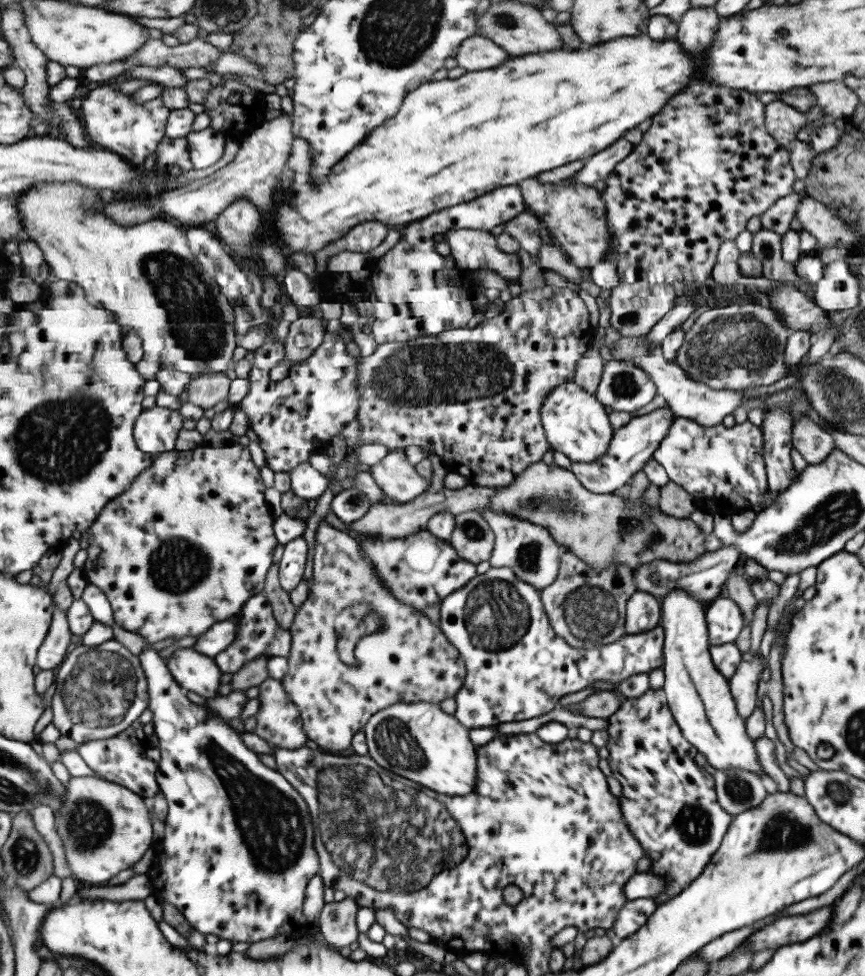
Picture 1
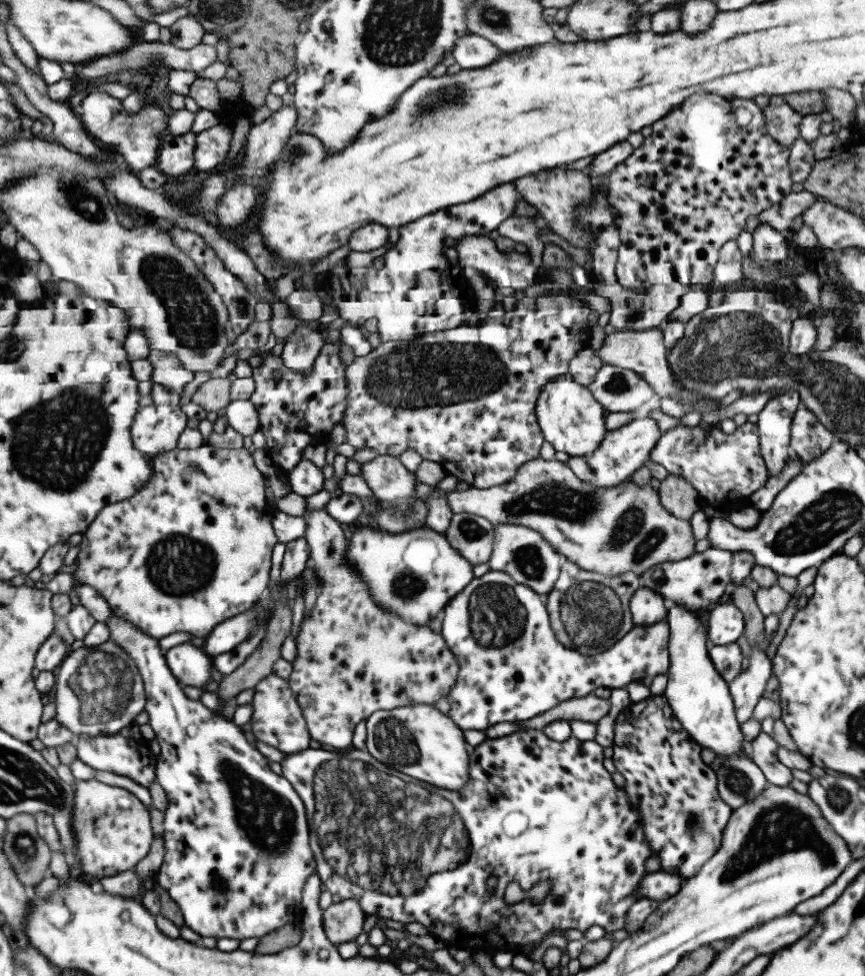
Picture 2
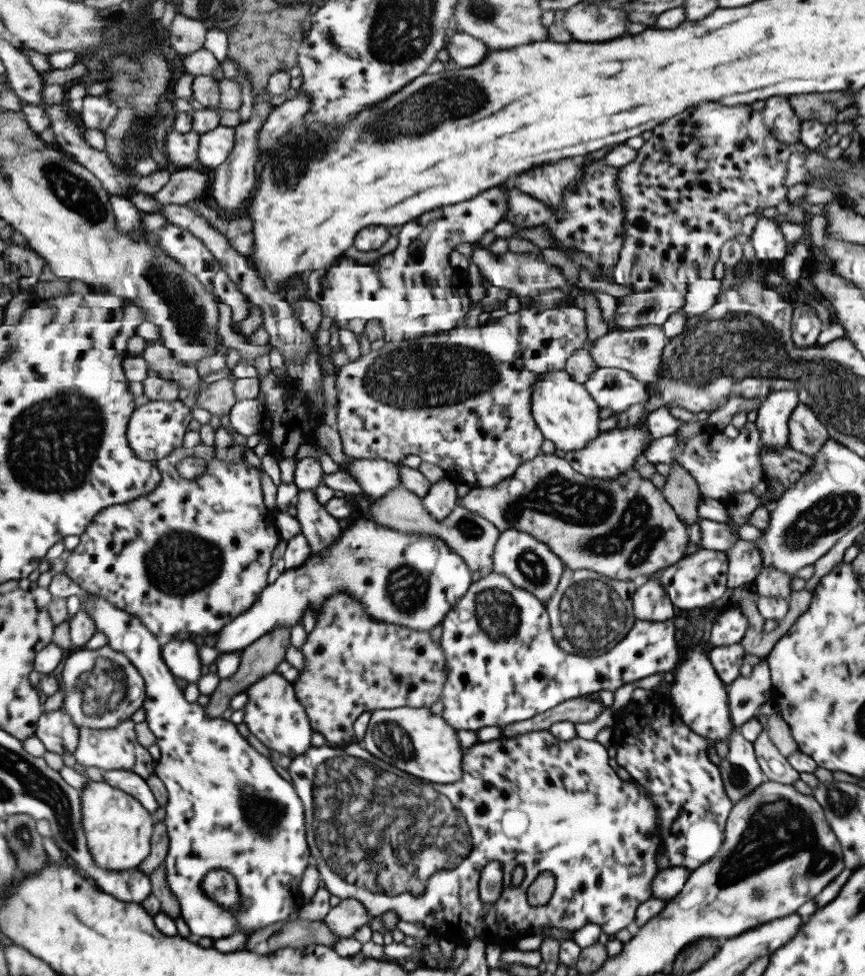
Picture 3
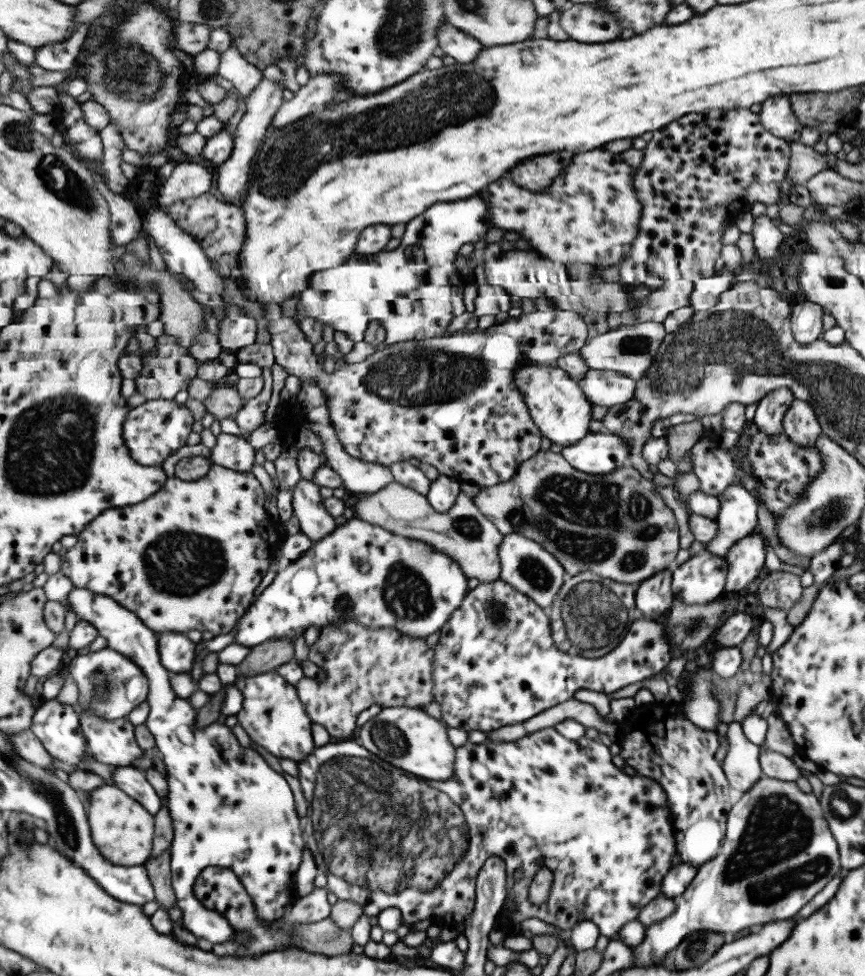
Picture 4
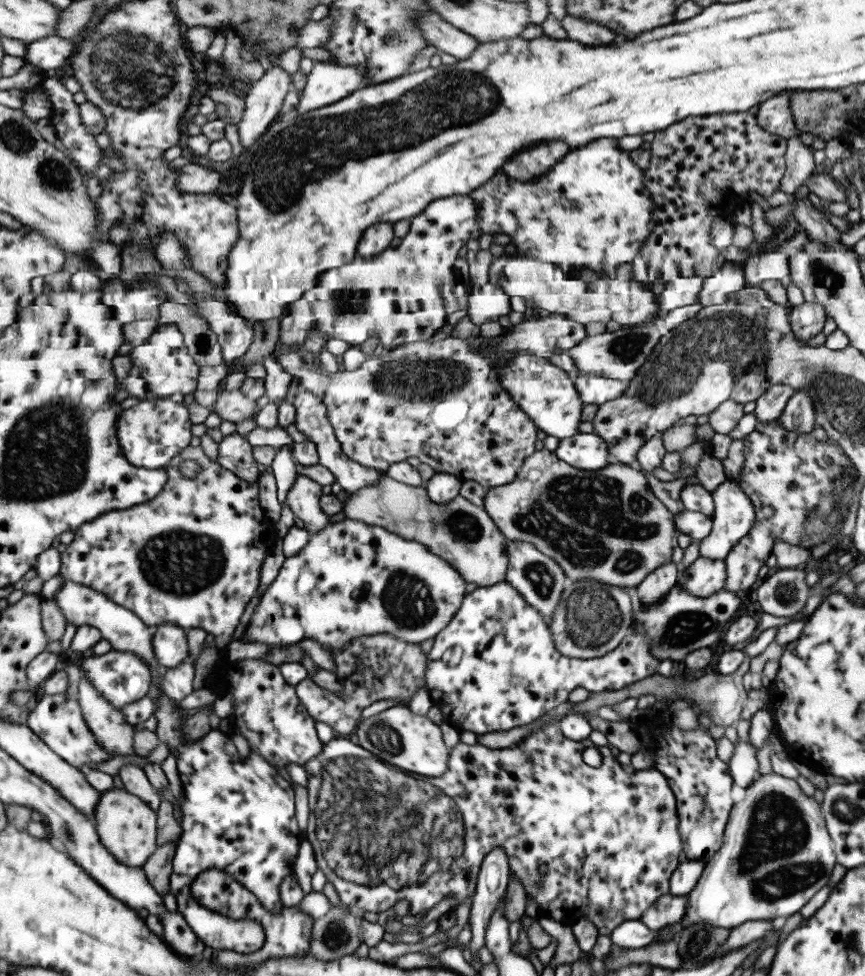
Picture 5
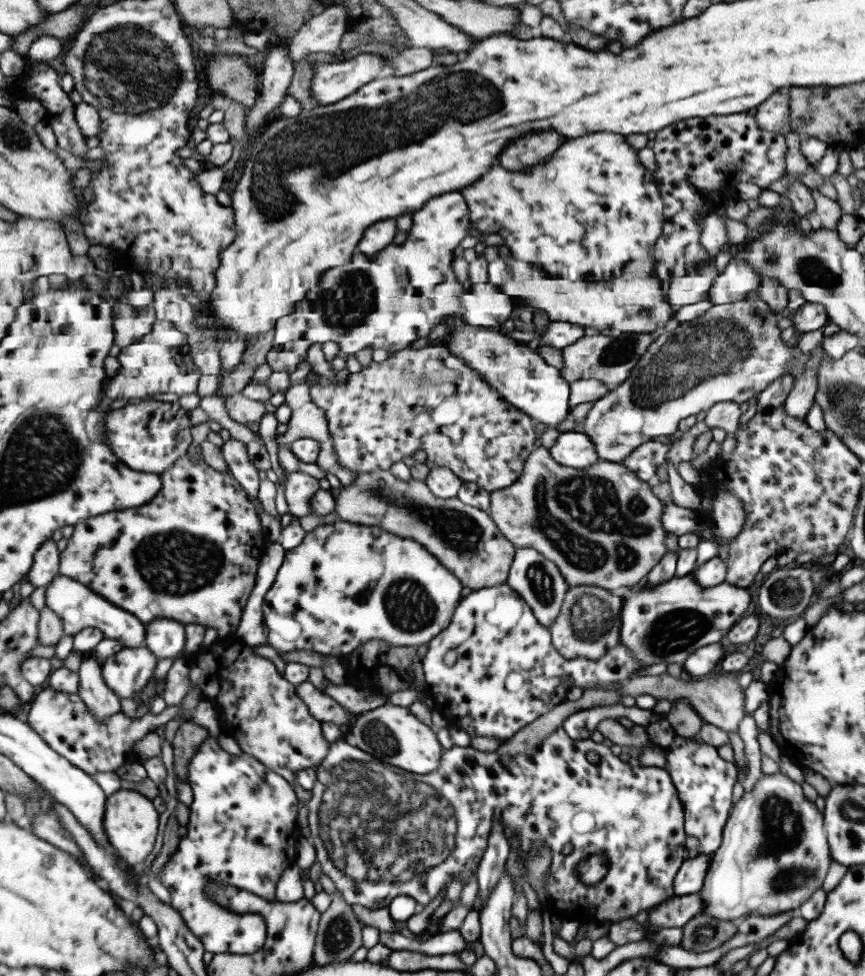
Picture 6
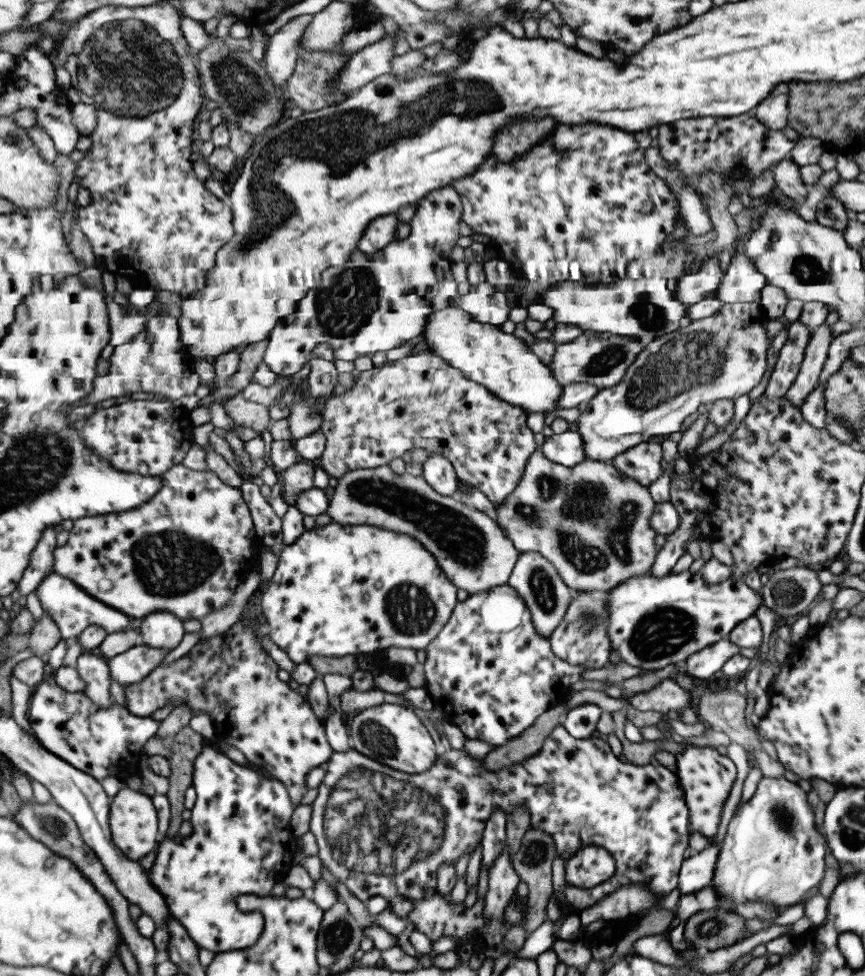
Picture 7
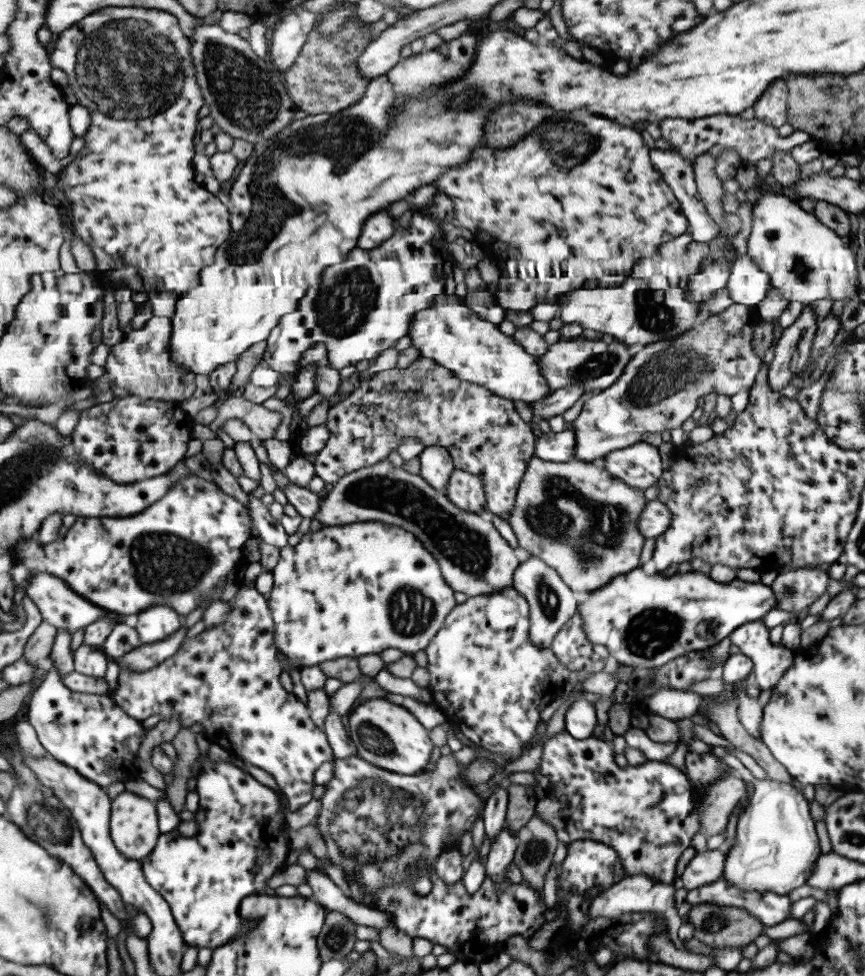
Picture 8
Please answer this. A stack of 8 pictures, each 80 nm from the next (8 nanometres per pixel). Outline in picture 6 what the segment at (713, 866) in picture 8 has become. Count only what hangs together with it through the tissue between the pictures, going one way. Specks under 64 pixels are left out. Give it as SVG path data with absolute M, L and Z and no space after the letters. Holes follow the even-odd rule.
M695 855L683 860L673 877L673 895L683 896L697 893L703 887L703 877L707 873L711 856Z

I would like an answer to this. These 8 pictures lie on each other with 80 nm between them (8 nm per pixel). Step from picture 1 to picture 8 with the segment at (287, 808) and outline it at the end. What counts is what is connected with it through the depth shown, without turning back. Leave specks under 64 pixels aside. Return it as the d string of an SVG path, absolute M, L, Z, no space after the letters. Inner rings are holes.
M47 573L34 574L26 580L24 586L24 596L30 598L42 620L51 624L56 629L69 631L70 634L79 627L85 628L91 621L101 617L113 617L115 613L107 612L100 607L95 607L91 602L85 601L75 594L61 578L55 578ZM210 753L204 757L202 764L200 773L194 777L196 780L194 792L196 792L199 800L198 808L196 812L193 813L193 820L195 824L198 825L197 834L193 837L183 837L181 835L180 837L172 837L168 833L160 834L157 838L155 847L147 857L140 861L140 864L141 871L143 872L143 879L145 879L147 885L155 890L155 892L158 892L169 905L170 913L174 918L177 928L180 930L181 939L184 941L186 947L215 950L215 948L219 948L219 946L225 946L225 944L237 940L239 936L245 936L245 933L254 927L256 920L243 920L238 915L239 902L241 902L241 899L245 898L245 896L261 892L261 890L267 887L266 881L271 876L275 876L275 874L284 871L286 869L285 858L292 850L291 847L289 847L289 837L287 837L289 828L286 825L286 819L283 815L285 809L283 803L285 802L281 803L281 801L277 799L276 791L255 781L249 773L243 772L238 767L230 765L226 761L211 759Z

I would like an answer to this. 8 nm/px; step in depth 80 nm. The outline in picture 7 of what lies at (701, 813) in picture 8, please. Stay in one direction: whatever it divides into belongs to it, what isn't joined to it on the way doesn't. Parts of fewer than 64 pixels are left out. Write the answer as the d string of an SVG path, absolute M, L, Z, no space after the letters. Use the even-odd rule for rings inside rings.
M555 725L545 737L540 750L522 762L514 762L508 766L504 766L499 770L486 770L480 762L482 758L471 758L464 750L449 749L443 752L442 755L436 755L433 764L423 772L417 774L407 774L388 768L388 766L379 764L363 754L359 754L356 750L349 749L345 752L332 751L332 755L326 760L323 765L325 774L323 780L317 786L317 796L313 800L310 807L309 832L315 837L317 843L317 856L326 870L337 881L341 881L347 890L358 898L364 904L371 896L382 896L387 902L391 902L397 896L406 897L411 900L427 898L435 893L437 870L442 864L451 864L455 866L455 862L459 856L463 854L471 854L477 845L481 846L481 834L485 828L485 822L489 820L488 814L493 814L493 810L501 810L505 816L509 816L515 807L527 806L527 816L529 816L529 827L535 830L541 830L545 834L551 836L555 846L555 854L561 855L563 858L563 866L565 861L579 848L583 846L599 846L603 850L607 850L609 855L613 857L615 864L615 873L611 879L598 886L588 889L575 888L565 884L563 889L565 901L567 905L568 915L578 915L584 908L589 908L610 892L613 892L619 886L631 886L631 884L643 884L655 896L657 900L661 900L669 894L671 890L676 888L678 871L680 863L683 862L683 851L688 848L687 825L687 807L685 806L685 795L678 783L677 775L673 769L659 765L657 762L650 762L643 766L635 766L633 764L619 761L618 757L611 753L609 745L607 745L604 737L589 737L584 739L573 738L561 725Z

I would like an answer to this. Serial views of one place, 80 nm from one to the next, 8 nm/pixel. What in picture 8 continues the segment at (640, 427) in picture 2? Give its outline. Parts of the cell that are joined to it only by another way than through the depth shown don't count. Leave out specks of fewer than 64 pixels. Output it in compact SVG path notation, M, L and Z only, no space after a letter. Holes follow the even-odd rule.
M571 430L548 431L537 436L533 447L533 457L546 462L577 461L574 453L574 434Z

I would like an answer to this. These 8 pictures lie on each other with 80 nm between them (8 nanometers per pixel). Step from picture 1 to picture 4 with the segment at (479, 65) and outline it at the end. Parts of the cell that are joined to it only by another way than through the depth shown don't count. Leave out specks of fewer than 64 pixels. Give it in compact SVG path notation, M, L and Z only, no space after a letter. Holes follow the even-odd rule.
M441 23L436 28L437 47L443 54L451 56L457 63L467 64L481 50L482 44L472 36L457 30L449 23Z

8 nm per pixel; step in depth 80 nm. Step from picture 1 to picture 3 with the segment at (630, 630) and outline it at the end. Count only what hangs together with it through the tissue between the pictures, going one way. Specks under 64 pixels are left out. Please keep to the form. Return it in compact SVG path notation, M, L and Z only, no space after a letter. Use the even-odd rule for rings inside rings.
M651 578L633 591L631 610L635 619L649 622L673 619L677 612L671 606L659 579Z

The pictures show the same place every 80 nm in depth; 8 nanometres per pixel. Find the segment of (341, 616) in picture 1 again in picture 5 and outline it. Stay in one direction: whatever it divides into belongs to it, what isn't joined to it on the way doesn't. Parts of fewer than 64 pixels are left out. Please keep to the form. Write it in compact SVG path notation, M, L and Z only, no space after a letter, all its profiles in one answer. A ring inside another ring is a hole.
M299 475L294 478L293 484L288 488L285 503L295 517L302 520L303 527L309 535L320 531L329 523L326 514L321 512L319 506L319 495L321 485L314 480ZM390 634L358 636L344 644L341 650L327 650L335 662L333 673L342 684L340 692L325 690L313 684L309 678L303 679L294 687L297 698L315 722L328 724L337 737L349 737L360 720L364 707L385 700L399 698L408 704L411 696L424 684L424 662L426 654L419 649L417 642L403 642Z

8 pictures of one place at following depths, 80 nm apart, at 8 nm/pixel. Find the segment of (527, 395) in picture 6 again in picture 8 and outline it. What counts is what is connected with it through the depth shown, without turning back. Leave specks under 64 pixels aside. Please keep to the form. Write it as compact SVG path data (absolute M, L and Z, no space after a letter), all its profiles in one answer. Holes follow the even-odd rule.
M454 294L437 295L436 297L432 298L431 306L428 306L423 310L418 310L417 312L414 312L411 319L411 324L409 324L409 334L407 334L407 337L409 337L409 340L411 341L410 346L413 346L415 350L419 351L419 356L433 360L438 366L441 366L446 370L451 371L451 373L453 373L454 376L457 377L459 380L475 384L476 386L481 386L482 388L489 390L489 392L491 392L492 394L495 394L495 396L499 396L499 398L503 398L511 402L515 400L520 400L528 405L533 404L533 402L541 402L541 400L543 400L545 396L549 396L549 394L553 392L549 391L547 383L545 383L544 378L540 375L541 371L539 371L539 367L537 367L537 358L525 353L523 346L515 343L512 336L507 337L505 336L505 334L502 334L498 330L497 325L486 322L483 319L479 319L479 317L477 317L477 315L473 311L471 311L466 305L464 305L464 303L460 301Z

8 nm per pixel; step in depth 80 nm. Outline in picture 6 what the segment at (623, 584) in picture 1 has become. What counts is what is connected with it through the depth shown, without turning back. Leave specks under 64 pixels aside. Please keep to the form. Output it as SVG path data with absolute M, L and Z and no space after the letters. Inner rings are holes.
M597 586L571 587L563 596L560 613L548 628L553 648L568 661L582 658L599 660L618 644L619 619L623 596Z

